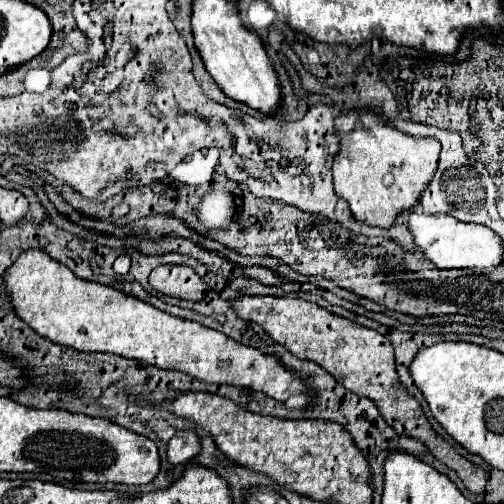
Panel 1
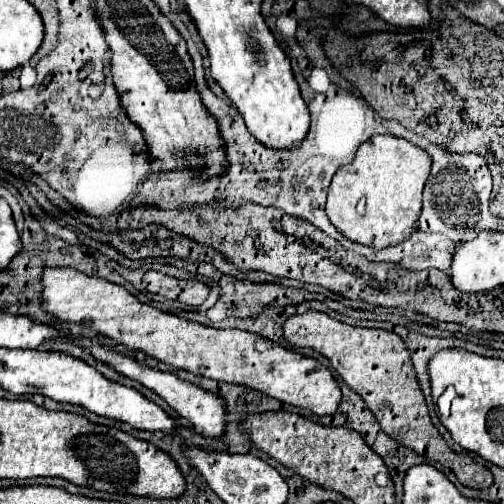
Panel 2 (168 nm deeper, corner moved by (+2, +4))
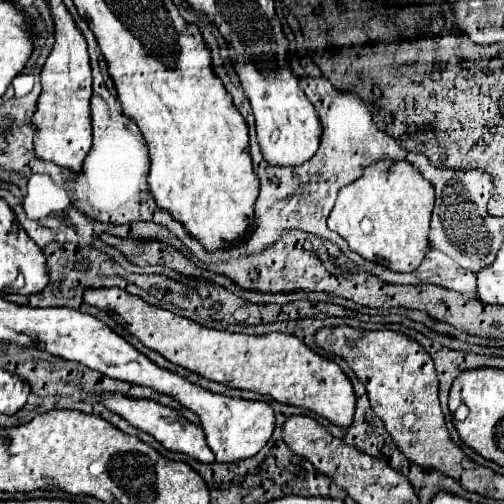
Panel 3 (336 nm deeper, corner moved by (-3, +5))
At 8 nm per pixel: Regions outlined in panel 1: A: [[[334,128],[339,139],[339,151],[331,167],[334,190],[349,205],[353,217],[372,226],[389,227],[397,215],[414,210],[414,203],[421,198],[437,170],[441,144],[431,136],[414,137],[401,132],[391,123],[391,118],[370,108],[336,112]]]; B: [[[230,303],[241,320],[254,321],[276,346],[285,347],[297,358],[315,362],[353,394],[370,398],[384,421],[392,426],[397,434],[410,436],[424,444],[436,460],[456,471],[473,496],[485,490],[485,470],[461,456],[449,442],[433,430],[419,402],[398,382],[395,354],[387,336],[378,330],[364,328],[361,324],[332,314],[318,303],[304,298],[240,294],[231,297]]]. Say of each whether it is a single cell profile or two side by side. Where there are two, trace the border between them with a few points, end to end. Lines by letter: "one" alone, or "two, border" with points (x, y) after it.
A: one
B: one

